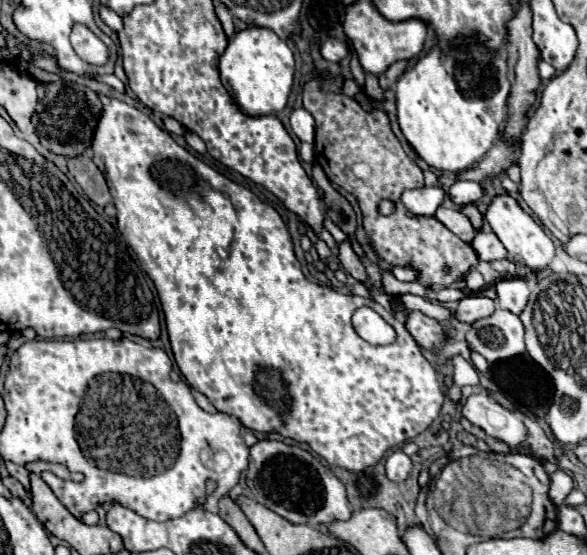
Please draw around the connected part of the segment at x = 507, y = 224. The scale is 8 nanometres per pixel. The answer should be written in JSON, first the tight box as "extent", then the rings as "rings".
{"extent":[484,191,554,269],"rings":[[[506,191],[496,195],[486,213],[484,213],[484,219],[490,223],[492,231],[498,235],[498,239],[502,241],[502,245],[506,247],[508,251],[508,257],[516,263],[522,263],[522,265],[528,265],[532,269],[544,269],[550,265],[552,257],[554,257],[554,241],[546,235],[546,231],[542,229],[542,225],[536,223],[536,219],[532,215],[528,215],[520,203],[510,197]]]}

